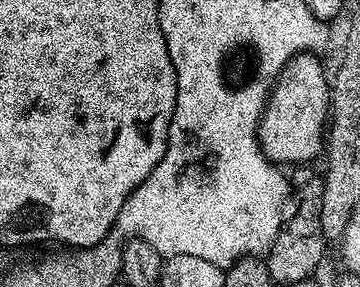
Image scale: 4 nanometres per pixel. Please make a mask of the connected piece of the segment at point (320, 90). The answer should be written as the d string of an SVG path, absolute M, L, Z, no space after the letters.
M298 52L274 81L267 97L267 104L263 107L263 117L259 120L259 145L263 156L276 166L283 164L303 164L306 160L320 159L325 148L325 133L329 128L331 114L331 85L329 72L323 69L318 55L310 52Z

